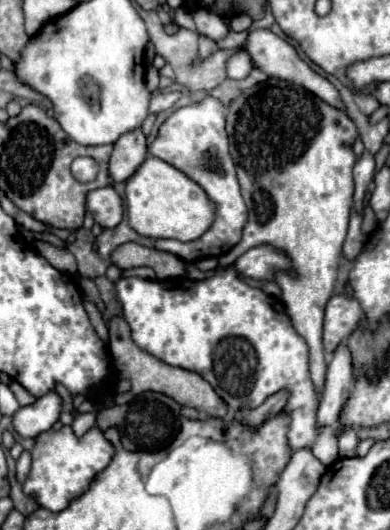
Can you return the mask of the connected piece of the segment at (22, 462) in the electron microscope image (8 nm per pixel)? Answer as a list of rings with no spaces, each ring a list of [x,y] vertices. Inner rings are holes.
[[[23,450],[23,454],[17,460],[17,478],[19,478],[19,482],[23,482],[25,476],[29,474],[29,466],[31,466],[31,452]]]

